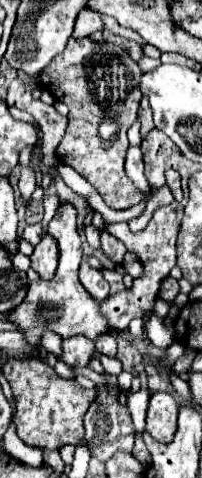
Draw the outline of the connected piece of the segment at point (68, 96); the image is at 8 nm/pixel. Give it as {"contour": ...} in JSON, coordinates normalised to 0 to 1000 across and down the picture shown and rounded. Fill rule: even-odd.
{"contour":[[[342,79],[302,126],[302,134],[262,126],[223,146],[153,163],[173,176],[252,188],[282,209],[312,209],[312,218],[342,222],[342,259],[282,310],[292,335],[371,351],[450,389],[470,389],[530,431],[609,439],[688,427],[708,406],[619,368],[609,343],[639,310],[629,272],[678,251],[688,213],[708,201],[688,184],[708,146],[589,96],[540,88],[460,88],[441,79]],[[520,251],[569,251],[579,259],[559,293],[530,297],[490,285],[490,264]]]}

